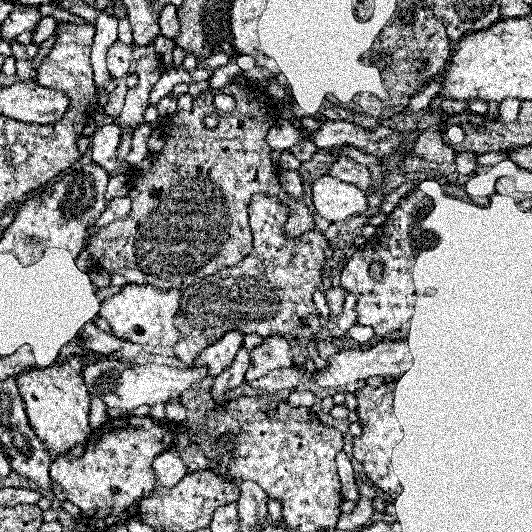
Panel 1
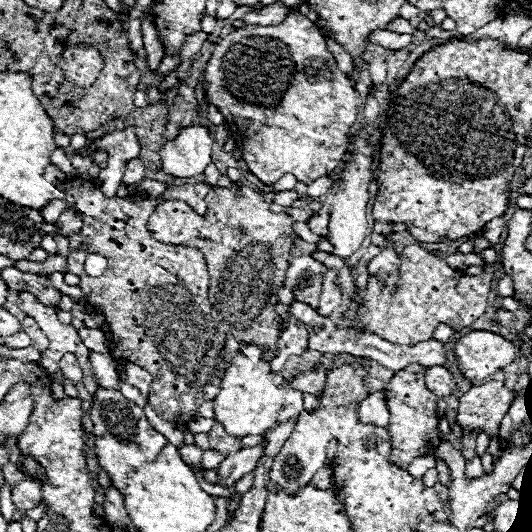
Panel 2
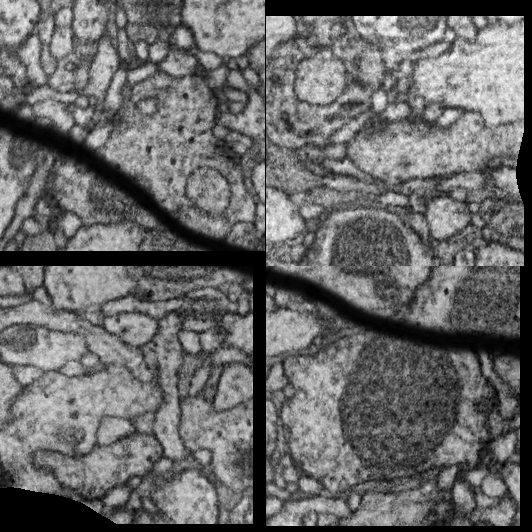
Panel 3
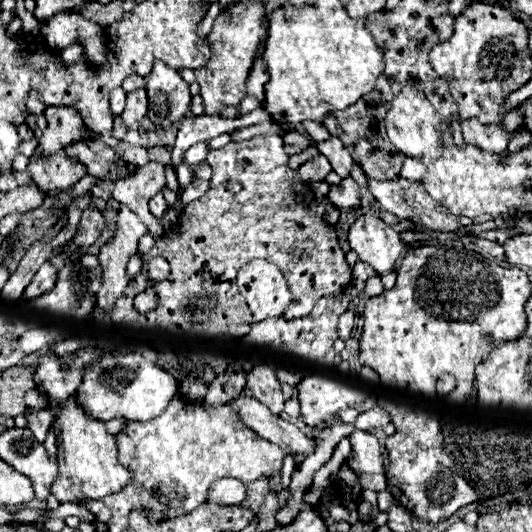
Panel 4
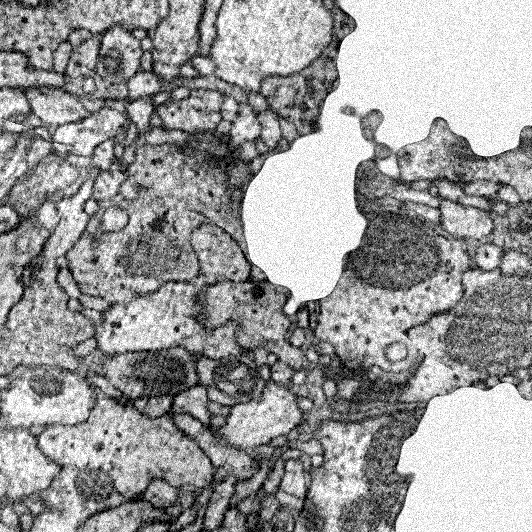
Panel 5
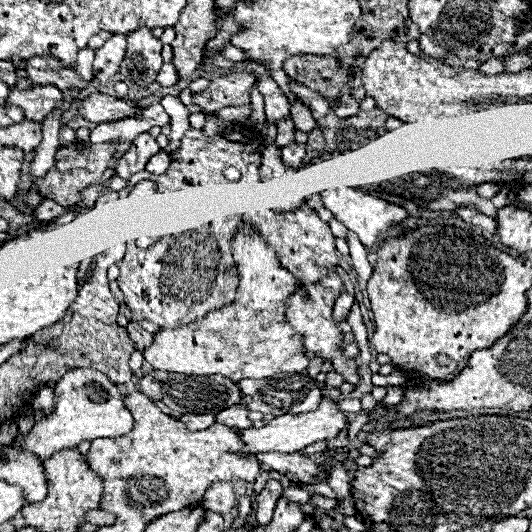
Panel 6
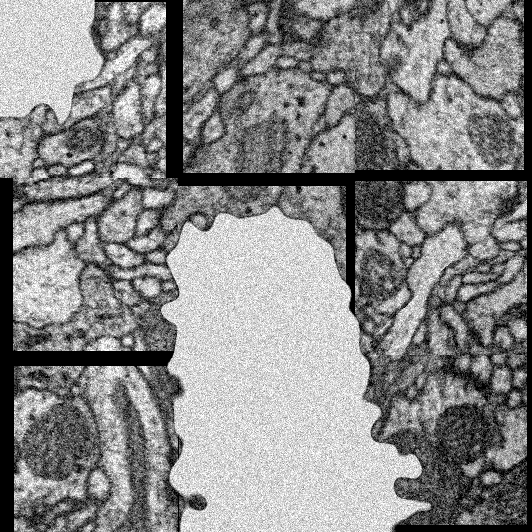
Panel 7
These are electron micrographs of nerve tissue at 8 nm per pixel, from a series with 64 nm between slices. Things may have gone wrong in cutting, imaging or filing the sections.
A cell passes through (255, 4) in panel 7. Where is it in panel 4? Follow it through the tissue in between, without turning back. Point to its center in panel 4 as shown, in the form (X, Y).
(46, 277)

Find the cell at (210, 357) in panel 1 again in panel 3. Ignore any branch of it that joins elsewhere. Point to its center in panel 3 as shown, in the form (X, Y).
(135, 328)

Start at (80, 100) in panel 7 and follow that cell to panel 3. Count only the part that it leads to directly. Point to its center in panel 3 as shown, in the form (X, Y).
(62, 42)

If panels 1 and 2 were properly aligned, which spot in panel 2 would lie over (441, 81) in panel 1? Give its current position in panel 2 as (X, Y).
(120, 14)

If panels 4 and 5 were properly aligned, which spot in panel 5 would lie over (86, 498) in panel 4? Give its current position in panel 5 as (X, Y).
(11, 489)

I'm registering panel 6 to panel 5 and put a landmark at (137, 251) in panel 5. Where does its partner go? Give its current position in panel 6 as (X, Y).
(177, 265)

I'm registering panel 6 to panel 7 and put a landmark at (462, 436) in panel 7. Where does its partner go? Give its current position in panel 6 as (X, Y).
(416, 517)

